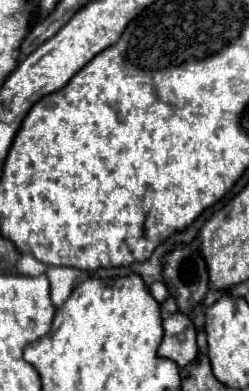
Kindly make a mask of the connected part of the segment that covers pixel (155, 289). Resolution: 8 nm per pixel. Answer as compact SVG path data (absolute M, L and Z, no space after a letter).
M161 281L153 283L149 287L149 291L159 303L163 303L170 296L167 287L165 287L164 283Z

